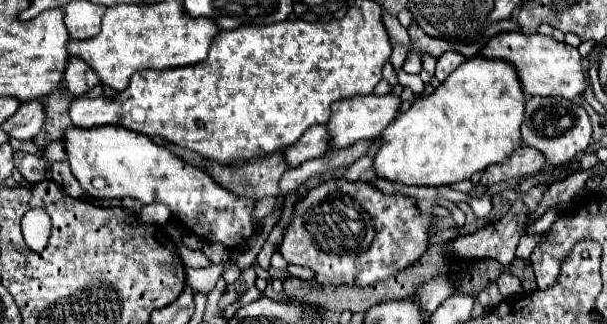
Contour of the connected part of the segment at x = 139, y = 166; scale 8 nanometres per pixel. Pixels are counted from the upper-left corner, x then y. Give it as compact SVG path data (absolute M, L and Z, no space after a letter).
M75 128L65 130L65 152L71 164L71 172L81 182L83 190L95 198L133 198L143 206L165 204L171 210L171 220L183 228L205 234L209 242L223 244L229 252L237 252L257 230L257 220L253 218L255 200L239 198L215 182L205 170L199 170L165 146L155 144L143 134L135 134L127 128Z

